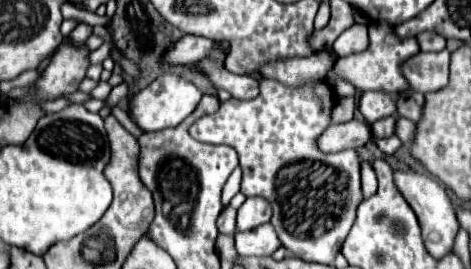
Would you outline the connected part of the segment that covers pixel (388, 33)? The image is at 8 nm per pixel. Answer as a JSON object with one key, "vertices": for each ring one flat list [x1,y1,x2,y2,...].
{"vertices":[[381,23,381,27,369,27,369,47,365,51,337,59,333,69,361,91,375,89,375,91,389,91,391,95,401,95,407,89,411,89,401,73,401,65,403,61,415,57,417,53,419,53,417,39,401,41,397,39,397,35,393,35,393,27,385,27,385,23]]}

